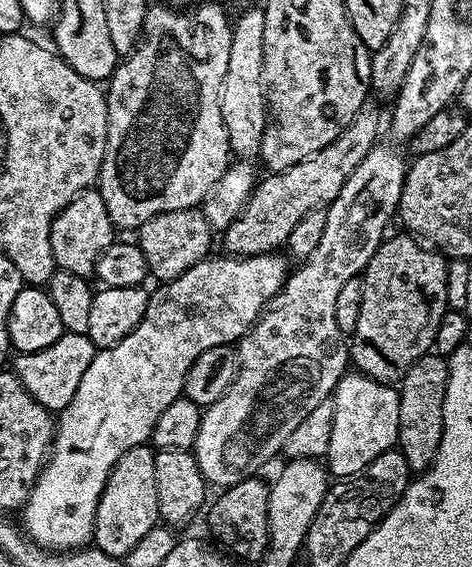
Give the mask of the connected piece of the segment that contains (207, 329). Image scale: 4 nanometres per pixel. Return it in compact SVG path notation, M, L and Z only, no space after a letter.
M276 252L260 253L254 257L220 256L210 255L205 260L195 263L195 267L191 267L183 275L179 275L174 279L174 281L158 284L156 286L158 289L149 297L149 306L146 309L144 306L143 316L138 320L136 327L123 340L110 347L110 349L94 352L91 367L87 367L83 379L79 383L79 391L75 391L71 403L67 403L67 407L60 410L59 416L56 418L53 448L45 464L41 466L41 474L37 477L37 481L29 493L29 498L19 510L19 516L21 516L21 521L19 520L20 528L24 529L29 534L31 540L41 546L42 549L50 551L84 549L92 542L97 504L103 495L103 487L107 483L115 463L119 463L119 455L123 455L123 451L131 451L131 447L139 447L146 444L152 438L155 423L159 423L159 415L163 415L163 411L167 411L167 407L171 407L171 403L175 403L175 399L182 396L185 387L185 376L187 371L191 371L191 363L195 363L195 359L199 359L199 355L203 355L203 351L207 351L211 347L216 345L233 345L240 342L241 338L248 333L250 327L257 322L258 317L261 316L266 306L272 302L275 294L280 293L287 276L287 268L285 269L286 258L284 256L282 256L283 258L277 257L281 255L278 255Z

